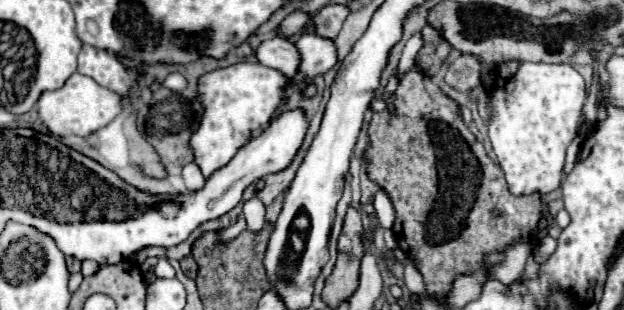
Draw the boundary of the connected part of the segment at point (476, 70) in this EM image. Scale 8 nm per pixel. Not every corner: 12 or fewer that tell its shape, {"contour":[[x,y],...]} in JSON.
{"contour":[[462,53],[444,81],[458,91],[482,85],[478,57]]}

